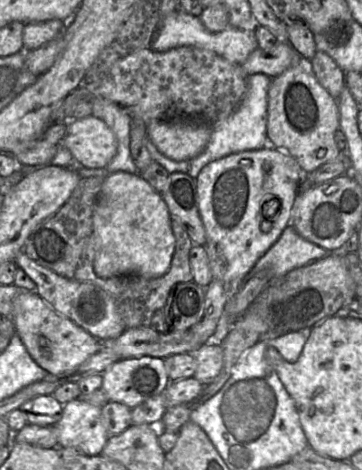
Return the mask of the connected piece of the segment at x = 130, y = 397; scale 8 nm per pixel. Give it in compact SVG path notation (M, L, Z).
M150 356L121 359L112 364L103 374L101 390L109 402L122 403L134 408L149 398L162 394L171 383L165 369L164 359Z

